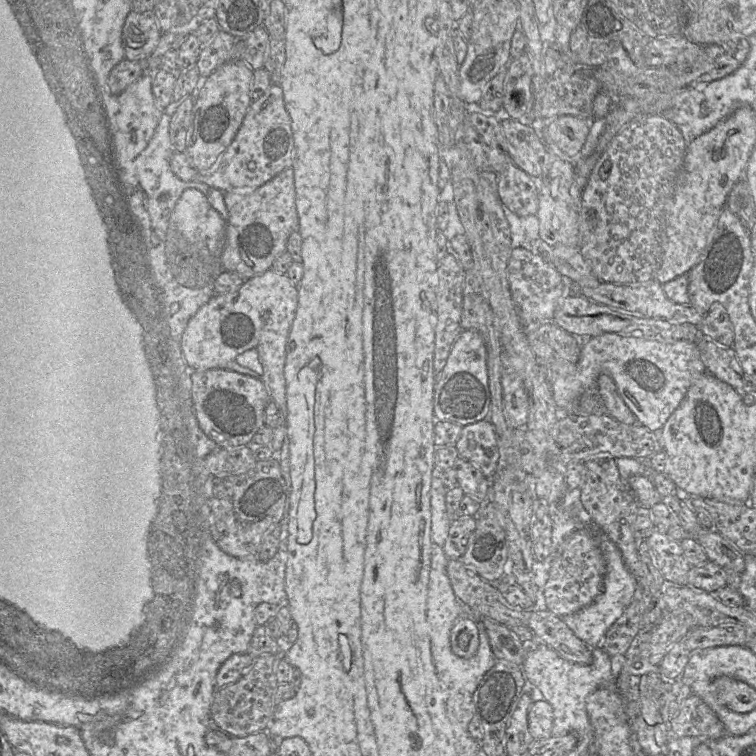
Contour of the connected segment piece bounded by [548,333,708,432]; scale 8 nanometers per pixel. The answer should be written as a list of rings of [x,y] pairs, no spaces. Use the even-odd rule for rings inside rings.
[[[603,333],[581,344],[577,369],[572,375],[562,377],[548,369],[548,382],[557,407],[566,412],[576,412],[576,400],[587,390],[596,389],[598,377],[607,374],[614,380],[620,396],[637,421],[654,432],[663,428],[689,388],[706,373],[696,343],[684,340],[665,343]]]

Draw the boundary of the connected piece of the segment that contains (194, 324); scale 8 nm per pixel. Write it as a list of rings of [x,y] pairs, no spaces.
[[[268,270],[244,281],[234,292],[214,295],[189,320],[182,335],[181,348],[186,363],[195,371],[226,369],[259,379],[286,419],[286,344],[298,307],[298,287],[286,276]]]

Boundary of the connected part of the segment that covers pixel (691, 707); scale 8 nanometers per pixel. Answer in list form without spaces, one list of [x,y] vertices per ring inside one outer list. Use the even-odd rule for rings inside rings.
[[[690,695],[669,724],[670,737],[702,737],[717,740],[726,730],[714,711],[698,696]]]

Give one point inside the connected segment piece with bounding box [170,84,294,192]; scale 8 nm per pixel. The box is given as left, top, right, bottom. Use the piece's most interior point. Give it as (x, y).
(263, 147)

